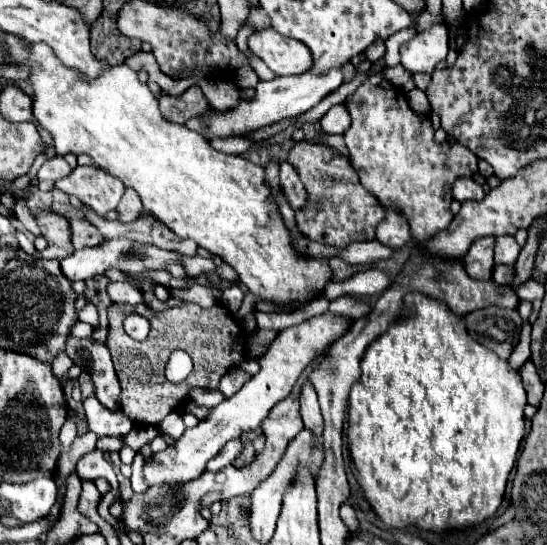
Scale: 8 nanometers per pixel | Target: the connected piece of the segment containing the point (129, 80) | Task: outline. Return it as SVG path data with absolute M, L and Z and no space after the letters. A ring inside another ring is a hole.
M24 42L28 44L28 82L32 86L34 118L54 136L56 154L88 154L100 168L122 178L126 186L140 194L144 208L180 238L190 238L212 254L222 256L224 262L238 272L248 290L262 300L272 300L282 306L298 302L298 306L302 306L320 294L332 272L326 260L304 258L292 248L292 238L282 222L278 206L270 206L270 188L266 186L262 166L242 156L218 152L198 132L166 120L160 114L158 98L138 80L138 72L130 66L120 64L90 78L76 68L64 66L46 42Z

